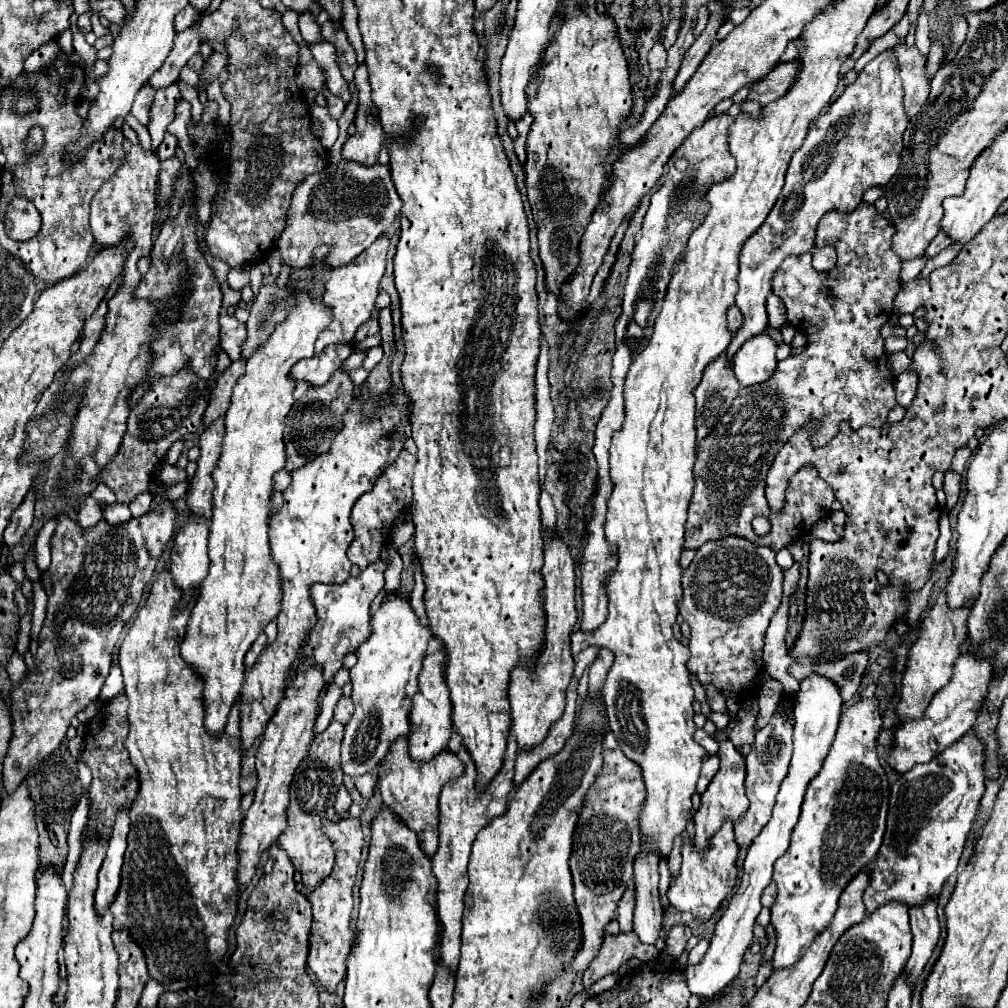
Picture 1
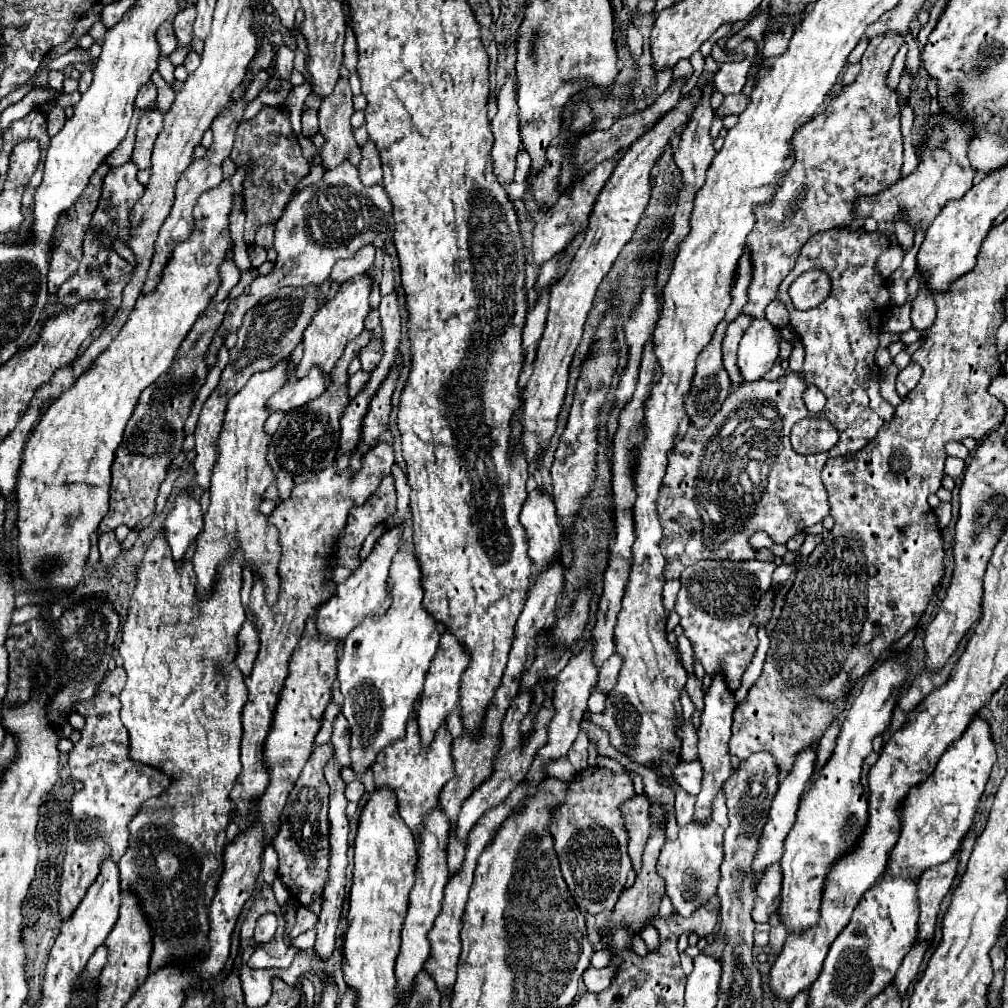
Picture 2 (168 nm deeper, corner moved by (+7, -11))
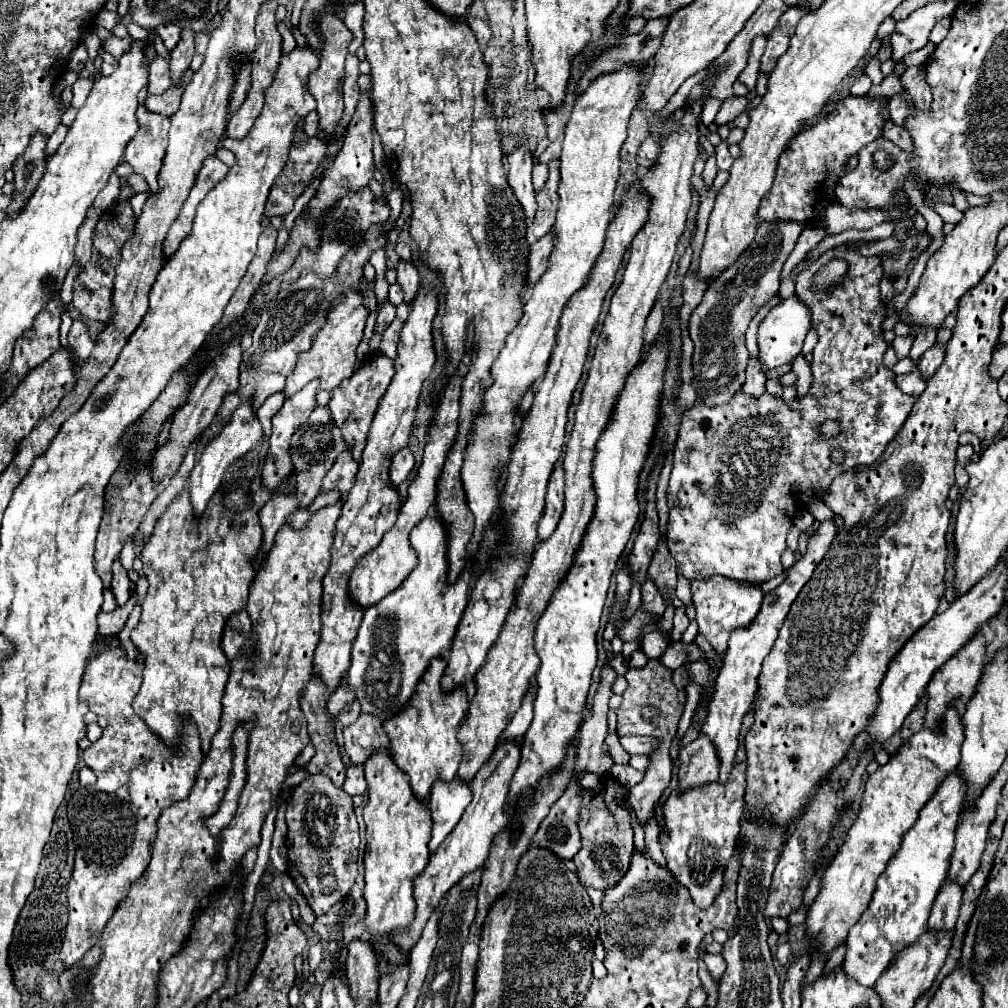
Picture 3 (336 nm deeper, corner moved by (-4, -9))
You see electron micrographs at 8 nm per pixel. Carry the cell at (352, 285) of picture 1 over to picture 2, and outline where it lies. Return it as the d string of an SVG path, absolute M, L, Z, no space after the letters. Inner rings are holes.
M356 275L350 281L342 283L342 287L338 289L338 293L334 295L334 299L330 299L312 319L310 327L304 331L304 357L294 373L296 379L304 377L314 365L318 365L324 375L328 377L330 371L334 369L334 365L338 363L340 355L344 353L344 347L350 339L358 337L364 329L364 319L370 311L368 305L368 297L370 297L370 279L366 275Z

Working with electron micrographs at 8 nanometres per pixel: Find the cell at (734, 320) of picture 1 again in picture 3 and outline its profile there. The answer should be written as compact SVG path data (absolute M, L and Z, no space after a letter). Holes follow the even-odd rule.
M749 357L749 363L747 363L747 369L745 369L745 375L747 375L747 379L745 379L745 385L741 387L743 393L753 395L753 397L763 395L763 393L765 393L765 381L767 381L767 377L765 377L763 367L759 367L759 361L757 361L757 359Z

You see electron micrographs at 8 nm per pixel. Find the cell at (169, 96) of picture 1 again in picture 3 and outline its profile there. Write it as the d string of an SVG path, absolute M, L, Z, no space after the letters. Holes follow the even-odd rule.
M139 105L137 109L137 117L139 117L139 133L131 139L131 145L127 145L125 149L125 161L133 167L135 173L143 175L151 187L151 193L157 189L157 173L159 173L159 165L163 159L163 153L167 149L167 133L169 133L169 117L159 115L159 113L151 113L147 111L143 105Z

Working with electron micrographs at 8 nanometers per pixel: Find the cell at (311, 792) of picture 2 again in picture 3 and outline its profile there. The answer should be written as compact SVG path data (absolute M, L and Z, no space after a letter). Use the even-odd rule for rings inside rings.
M311 775L293 789L285 821L289 827L285 837L289 875L315 915L327 913L335 903L349 895L357 877L359 827L351 795L335 787L327 775Z

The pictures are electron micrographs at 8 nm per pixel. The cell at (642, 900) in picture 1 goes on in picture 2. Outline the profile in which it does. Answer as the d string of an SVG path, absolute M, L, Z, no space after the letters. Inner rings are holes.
M634 795L620 807L620 813L624 815L626 831L628 831L628 853L632 859L634 869L640 869L642 863L642 851L646 847L646 841L650 837L650 819L648 819L650 801L646 795Z

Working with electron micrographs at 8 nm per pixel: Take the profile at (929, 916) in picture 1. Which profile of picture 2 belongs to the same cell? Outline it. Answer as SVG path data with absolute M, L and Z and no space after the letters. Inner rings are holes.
M960 853L948 859L948 863L940 863L940 867L930 867L920 875L918 883L918 899L920 899L920 921L918 921L918 939L932 939L936 919L940 913L940 903L948 895L956 871L958 871Z

